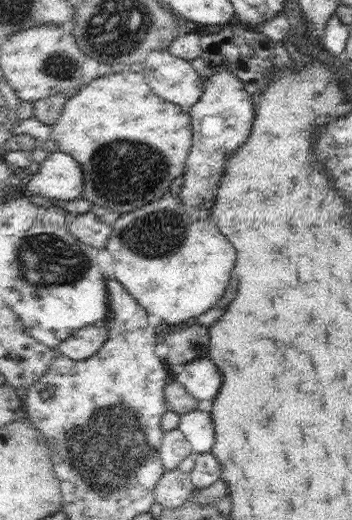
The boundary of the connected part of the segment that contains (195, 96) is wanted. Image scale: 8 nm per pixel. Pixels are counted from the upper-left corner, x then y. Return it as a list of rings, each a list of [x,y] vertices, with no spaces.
[[[170,49],[152,51],[145,61],[144,73],[163,99],[182,105],[188,112],[201,101],[208,84],[207,78],[200,74],[193,62],[176,56]]]

